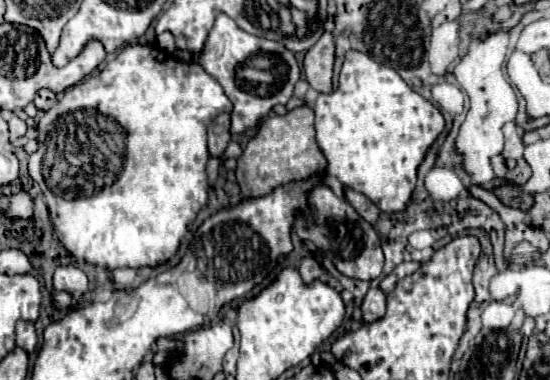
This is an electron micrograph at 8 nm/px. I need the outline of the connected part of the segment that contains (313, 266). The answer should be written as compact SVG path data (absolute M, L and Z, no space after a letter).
M308 256L301 260L299 272L301 272L303 282L305 282L305 284L311 284L313 280L317 280L317 278L323 274L323 268L313 256Z

